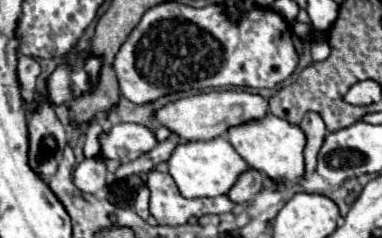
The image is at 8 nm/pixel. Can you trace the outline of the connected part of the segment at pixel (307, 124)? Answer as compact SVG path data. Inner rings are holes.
M308 112L302 118L300 128L308 136L308 144L306 144L306 150L304 150L304 158L306 158L306 174L304 174L304 178L310 178L310 174L316 170L316 158L318 158L320 146L324 144L324 136L326 136L328 130L326 130L324 120L316 112Z

